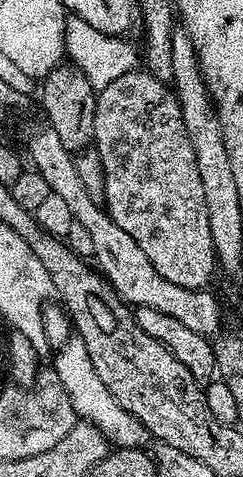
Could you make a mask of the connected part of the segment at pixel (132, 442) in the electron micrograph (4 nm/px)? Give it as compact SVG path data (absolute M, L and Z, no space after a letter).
M69 334L62 340L62 345L58 348L58 353L54 356L52 370L60 378L64 390L68 390L68 398L74 407L74 415L78 418L85 418L89 423L97 426L111 445L119 448L137 448L145 445L148 440L146 427L143 426L124 406L112 398L108 386L100 382L100 374L92 366L88 358L88 350L85 342L77 334Z

